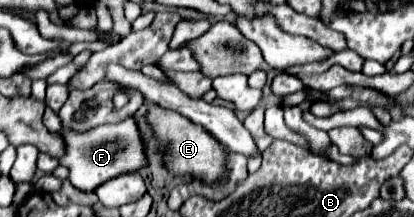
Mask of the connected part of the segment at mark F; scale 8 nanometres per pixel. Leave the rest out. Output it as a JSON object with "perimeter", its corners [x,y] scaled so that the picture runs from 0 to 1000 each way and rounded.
{"perimeter":[[[111,493],[106,576],[116,585],[121,613],[135,613],[150,631],[150,650],[159,668],[159,705],[155,705],[159,724],[145,724],[140,742],[145,742],[145,760],[169,779],[164,834],[193,880],[227,880],[251,834],[266,834],[295,797],[338,797],[348,770],[357,770],[343,641],[324,631],[324,576],[329,576],[324,539],[314,539],[314,558],[304,548],[304,576],[314,576],[314,594],[304,594],[304,604],[290,604],[295,567],[285,567],[285,576],[246,576],[213,613],[179,613],[179,604],[159,604],[150,585],[145,539],[121,493]]]}

